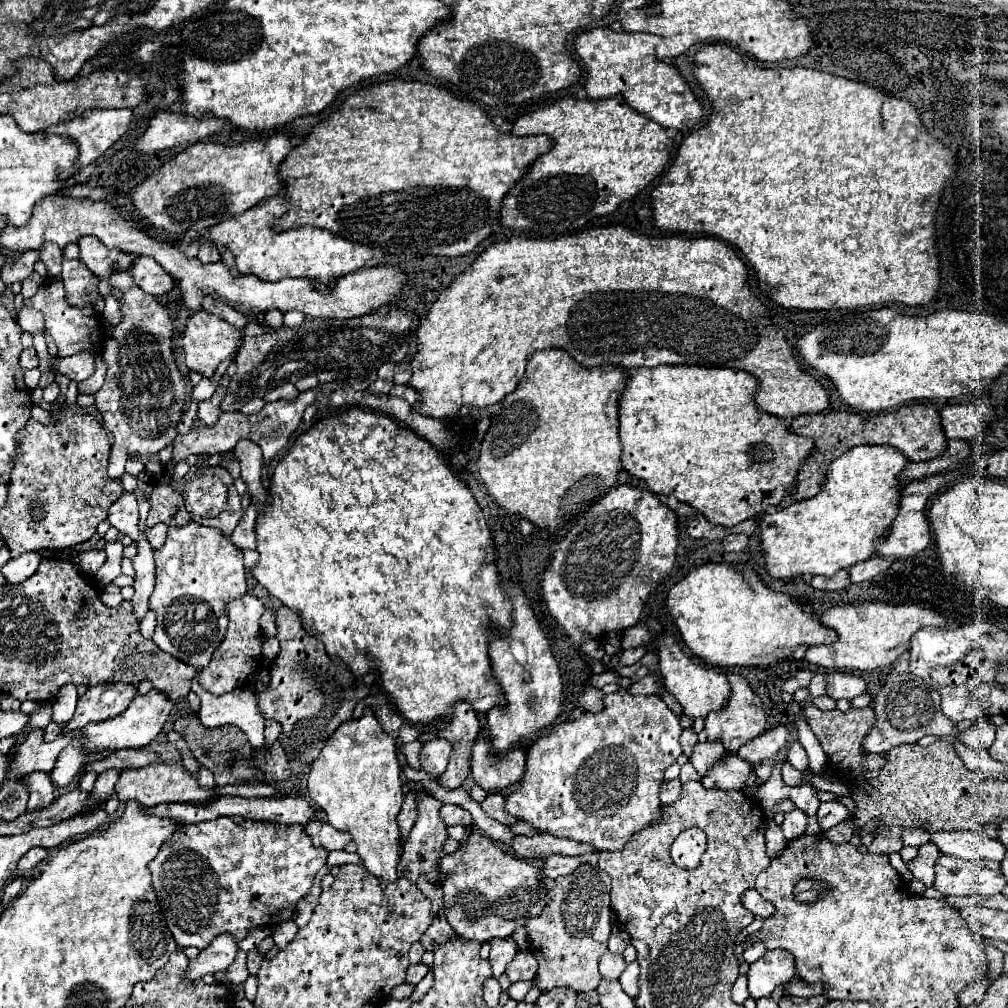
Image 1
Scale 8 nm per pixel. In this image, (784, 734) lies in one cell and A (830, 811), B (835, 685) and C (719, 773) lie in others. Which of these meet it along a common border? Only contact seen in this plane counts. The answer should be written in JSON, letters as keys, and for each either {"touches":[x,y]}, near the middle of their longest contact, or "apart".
{"A":"apart","B":"apart","C":{"touches":[745,759]}}

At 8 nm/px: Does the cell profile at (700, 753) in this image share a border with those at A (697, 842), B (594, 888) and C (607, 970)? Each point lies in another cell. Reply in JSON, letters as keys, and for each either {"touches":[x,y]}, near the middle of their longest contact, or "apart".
{"A":"apart","B":"apart","C":"apart"}

